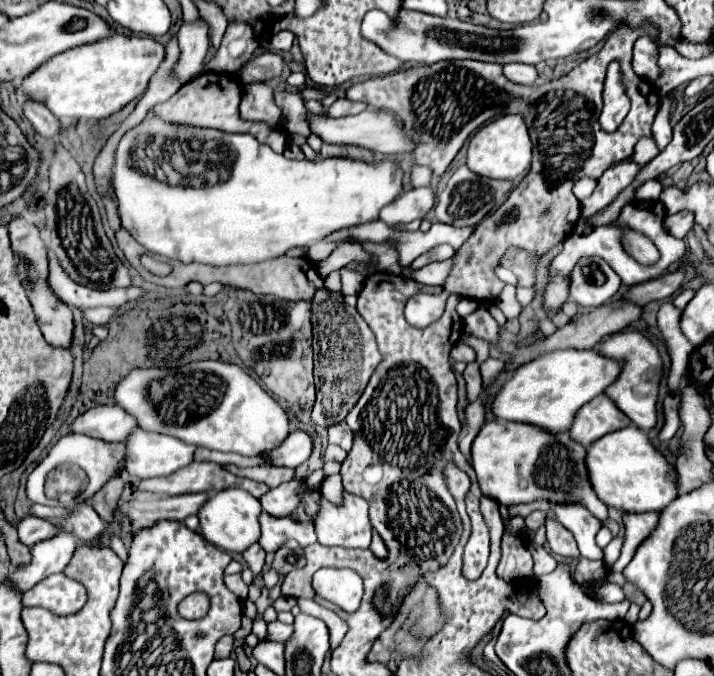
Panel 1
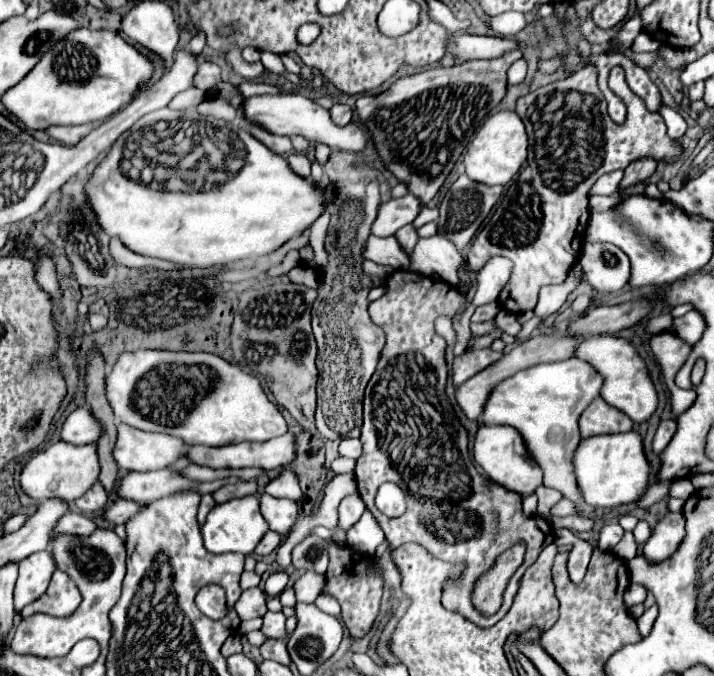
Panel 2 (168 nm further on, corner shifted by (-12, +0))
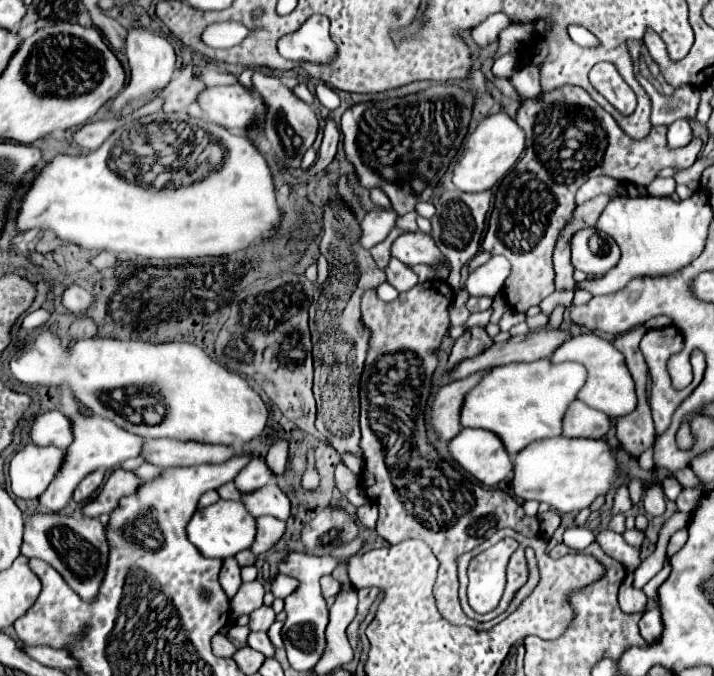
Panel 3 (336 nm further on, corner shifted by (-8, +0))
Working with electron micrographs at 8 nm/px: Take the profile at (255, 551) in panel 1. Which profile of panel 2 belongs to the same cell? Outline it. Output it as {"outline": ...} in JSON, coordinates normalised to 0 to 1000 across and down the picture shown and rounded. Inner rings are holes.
{"outline":[[[375,784],[373,790],[370,790],[370,796],[364,799],[364,805],[359,808],[359,820],[361,822],[375,822],[378,817],[384,817],[384,814],[389,814],[389,808],[395,805],[395,793],[392,790],[387,790],[384,784]]]}

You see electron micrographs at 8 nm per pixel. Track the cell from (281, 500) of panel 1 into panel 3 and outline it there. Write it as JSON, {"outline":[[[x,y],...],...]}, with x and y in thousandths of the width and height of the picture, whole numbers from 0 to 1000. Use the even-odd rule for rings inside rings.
{"outline":[[[387,651],[378,660],[378,669],[373,675],[373,686],[381,695],[381,701],[389,707],[401,698],[401,678],[403,678],[403,657],[401,651]]]}

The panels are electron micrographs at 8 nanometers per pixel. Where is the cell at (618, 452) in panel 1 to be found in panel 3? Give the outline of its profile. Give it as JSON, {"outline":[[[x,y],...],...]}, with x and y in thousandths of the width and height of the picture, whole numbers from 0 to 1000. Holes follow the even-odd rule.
{"outline":[[[768,648],[737,660],[720,675],[717,725],[731,740],[765,743],[784,757],[824,751],[838,734],[849,734],[866,707],[866,680],[849,651]]]}

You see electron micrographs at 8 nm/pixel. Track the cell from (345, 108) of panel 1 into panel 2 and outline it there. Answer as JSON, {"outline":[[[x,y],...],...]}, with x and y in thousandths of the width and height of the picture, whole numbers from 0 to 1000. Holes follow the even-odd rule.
{"outline":[[[468,154],[462,160],[462,175],[465,175],[468,183],[485,186],[493,178],[493,160],[490,157],[482,157],[482,154]]]}

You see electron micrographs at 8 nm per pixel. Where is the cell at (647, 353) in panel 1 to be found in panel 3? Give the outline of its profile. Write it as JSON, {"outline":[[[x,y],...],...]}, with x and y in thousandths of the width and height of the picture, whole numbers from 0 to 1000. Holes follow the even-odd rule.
{"outline":[[[810,494],[804,500],[798,500],[796,506],[790,506],[776,524],[773,524],[773,536],[812,536],[821,547],[824,547],[824,562],[818,568],[818,574],[812,577],[810,592],[826,598],[835,607],[849,609],[854,618],[868,618],[885,609],[885,604],[891,604],[891,571],[885,562],[882,547],[877,544],[874,527],[868,524],[868,518],[860,515],[857,506],[835,497],[835,494]]]}

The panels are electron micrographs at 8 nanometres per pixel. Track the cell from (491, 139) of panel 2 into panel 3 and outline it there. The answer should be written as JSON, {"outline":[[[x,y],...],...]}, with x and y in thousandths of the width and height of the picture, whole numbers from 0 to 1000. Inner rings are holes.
{"outline":[[[706,166],[678,175],[669,189],[653,207],[639,246],[636,246],[636,275],[647,284],[678,284],[689,278],[711,251],[720,249],[728,228],[734,225],[734,192]]]}

